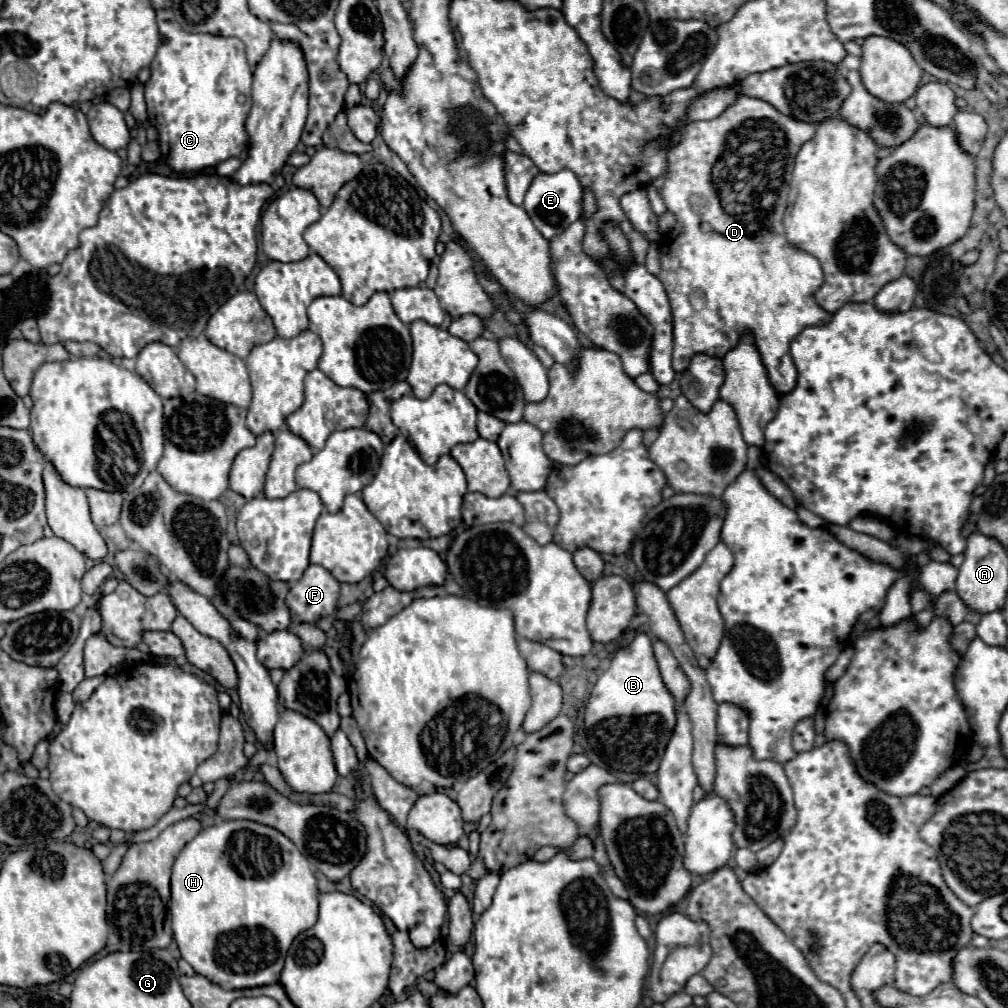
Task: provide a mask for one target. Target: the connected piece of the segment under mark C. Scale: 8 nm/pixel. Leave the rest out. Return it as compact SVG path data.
M170 8L156 10L156 20L160 36L166 42L160 44L158 54L150 62L150 80L146 88L148 120L158 130L160 150L166 164L176 172L196 172L204 168L214 168L218 162L242 156L248 148L246 118L252 108L252 68L246 62L244 44L238 38L224 38L214 34L188 34L176 22Z

